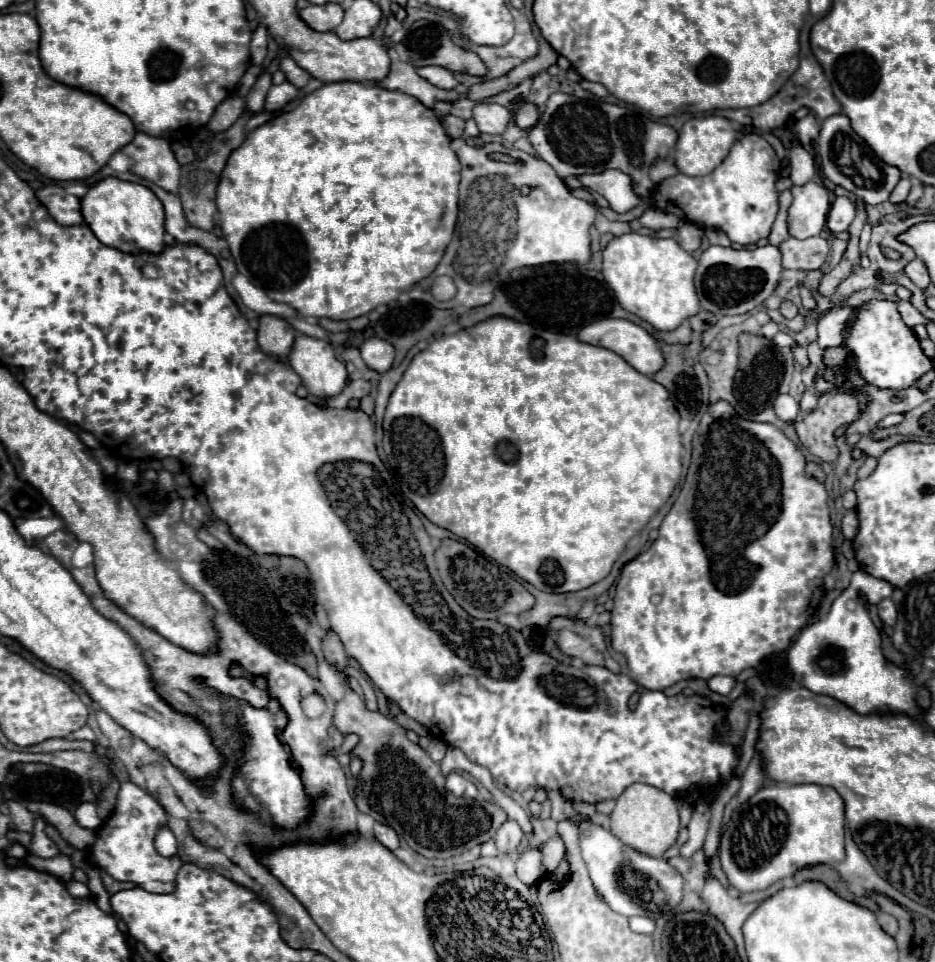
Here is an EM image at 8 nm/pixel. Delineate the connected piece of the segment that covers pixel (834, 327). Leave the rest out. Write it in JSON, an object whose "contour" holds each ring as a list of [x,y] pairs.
{"contour":[[[841,308],[835,312],[829,312],[821,318],[819,322],[819,346],[829,348],[829,346],[839,346],[843,342],[841,332],[845,330],[845,322],[849,316],[855,312],[855,308]]]}

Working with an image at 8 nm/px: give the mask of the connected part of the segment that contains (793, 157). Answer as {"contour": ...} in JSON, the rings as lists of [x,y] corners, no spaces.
{"contour":[[[793,146],[789,150],[789,164],[791,164],[791,182],[797,186],[803,186],[811,182],[817,174],[813,156],[803,146]]]}

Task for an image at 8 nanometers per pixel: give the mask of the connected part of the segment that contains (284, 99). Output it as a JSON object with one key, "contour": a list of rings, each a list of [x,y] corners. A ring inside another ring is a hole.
{"contour":[[[283,82],[279,86],[273,86],[267,94],[267,100],[265,100],[265,110],[273,112],[273,110],[279,110],[283,108],[285,104],[289,104],[295,96],[299,94],[299,90],[291,84],[291,82]]]}

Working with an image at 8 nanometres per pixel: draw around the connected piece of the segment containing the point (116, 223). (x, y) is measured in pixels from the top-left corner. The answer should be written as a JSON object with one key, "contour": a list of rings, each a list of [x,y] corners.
{"contour":[[[105,178],[81,198],[81,212],[85,224],[105,246],[127,254],[159,254],[165,248],[165,210],[161,200],[147,186]]]}

